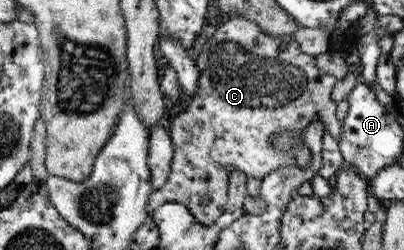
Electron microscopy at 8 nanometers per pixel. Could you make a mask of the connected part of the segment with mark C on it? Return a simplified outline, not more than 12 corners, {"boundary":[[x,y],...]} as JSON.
{"boundary":[[230,17],[195,60],[164,200],[204,226],[230,168],[262,178],[311,152],[272,149],[320,119],[336,77],[293,38]]}

